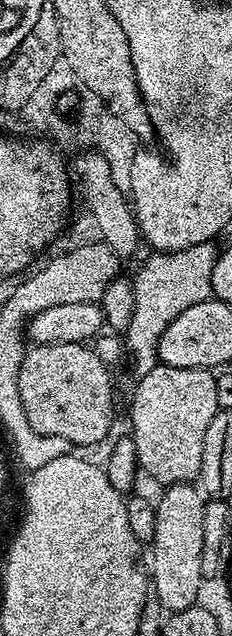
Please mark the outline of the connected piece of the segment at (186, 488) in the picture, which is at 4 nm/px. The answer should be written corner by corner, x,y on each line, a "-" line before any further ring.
195,484
169,485
155,502
156,522
150,565
150,585
154,597
168,613
177,613
196,604
198,587
205,578
202,571
202,515
205,494

